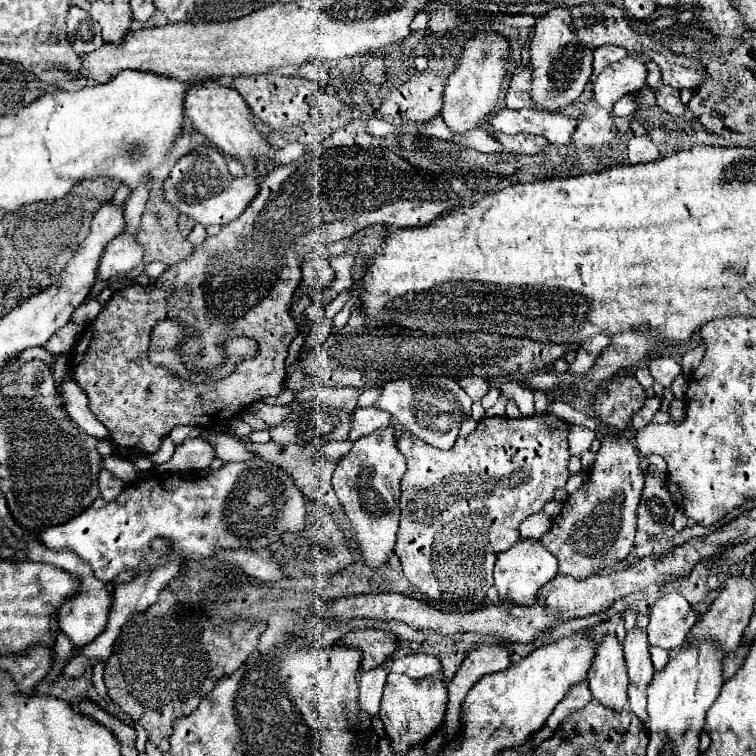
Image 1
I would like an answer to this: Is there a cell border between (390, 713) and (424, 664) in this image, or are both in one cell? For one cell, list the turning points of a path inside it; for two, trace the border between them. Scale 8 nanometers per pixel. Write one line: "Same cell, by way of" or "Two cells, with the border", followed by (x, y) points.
Two cells, with the border (389, 669), (393, 673), (408, 675), (411, 679), (414, 680), (437, 678), (440, 679), (440, 682), (447, 682)

